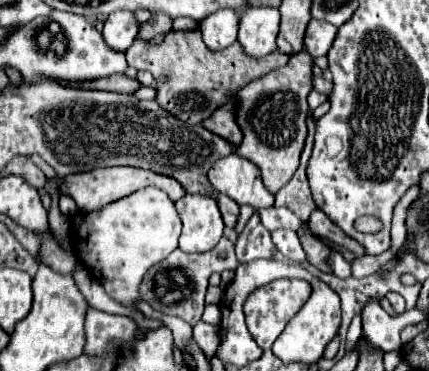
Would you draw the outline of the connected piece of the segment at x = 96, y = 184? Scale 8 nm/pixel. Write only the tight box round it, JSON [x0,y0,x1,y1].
[59,166,183,212]

